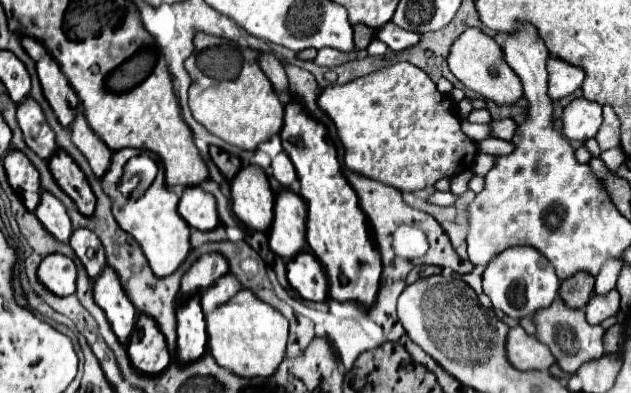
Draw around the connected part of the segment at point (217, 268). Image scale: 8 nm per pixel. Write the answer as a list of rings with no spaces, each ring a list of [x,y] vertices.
[[[206,253],[198,257],[192,263],[192,267],[184,273],[178,297],[182,299],[194,293],[202,293],[208,285],[212,285],[224,273],[228,273],[228,261],[220,253]]]

